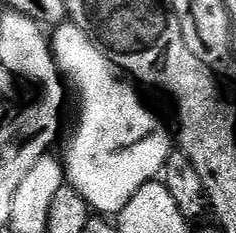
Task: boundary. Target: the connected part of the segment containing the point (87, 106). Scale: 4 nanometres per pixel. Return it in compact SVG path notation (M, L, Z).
M72 23L56 26L51 33L51 44L53 57L61 68L64 80L81 92L81 122L69 141L69 150L63 156L68 184L73 185L83 199L87 199L94 214L116 215L127 207L131 195L135 195L139 187L154 180L164 170L171 152L170 130L166 126L164 129L160 119L141 102L140 95L136 93L138 90L128 80L121 81L122 74L112 59L80 27Z

